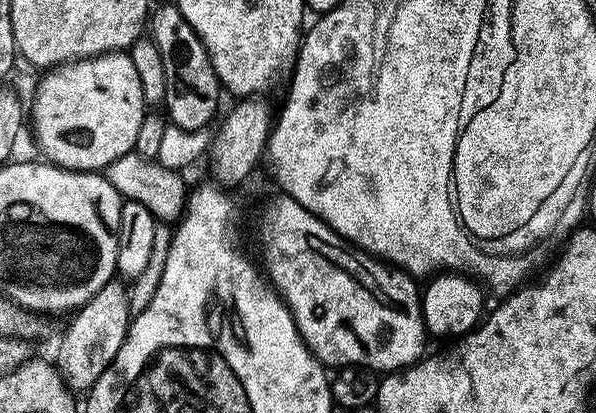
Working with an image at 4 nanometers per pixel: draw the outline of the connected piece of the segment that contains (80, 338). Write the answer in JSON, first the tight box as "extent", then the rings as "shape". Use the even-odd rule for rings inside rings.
{"extent":[55,278,131,390],"shape":[[[114,278],[99,290],[80,308],[76,309],[73,321],[65,334],[61,345],[57,348],[55,363],[62,376],[74,389],[88,390],[100,379],[103,370],[119,354],[119,346],[123,346],[125,335],[129,333],[131,311],[129,312],[129,292],[125,289],[126,281]]]}

